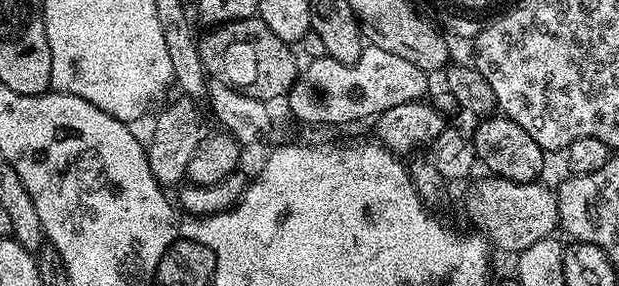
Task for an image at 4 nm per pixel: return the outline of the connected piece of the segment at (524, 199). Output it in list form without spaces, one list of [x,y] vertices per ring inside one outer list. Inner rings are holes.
[[[496,177],[484,178],[468,188],[473,195],[469,217],[481,215],[485,231],[493,231],[497,237],[496,250],[520,253],[523,249],[535,245],[535,241],[550,238],[558,230],[557,197],[552,186],[546,186],[541,181],[516,183]]]

